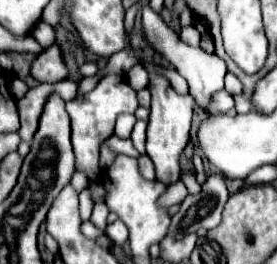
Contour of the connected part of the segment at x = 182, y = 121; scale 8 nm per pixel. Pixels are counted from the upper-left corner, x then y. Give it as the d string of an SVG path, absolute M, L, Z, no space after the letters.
M149 75L149 91L151 91L151 115L147 125L147 155L155 165L157 181L169 185L179 181L181 173L181 153L187 147L191 135L191 117L195 99L193 95L179 95L171 83L161 75Z

